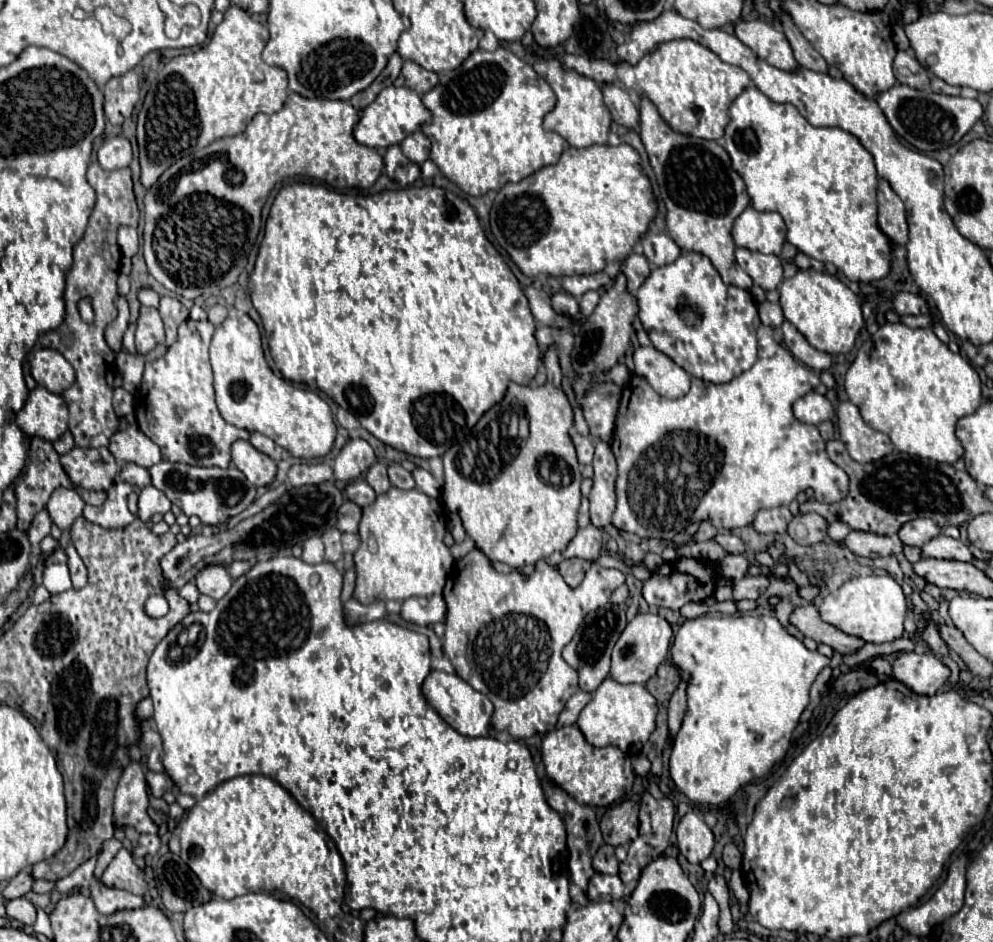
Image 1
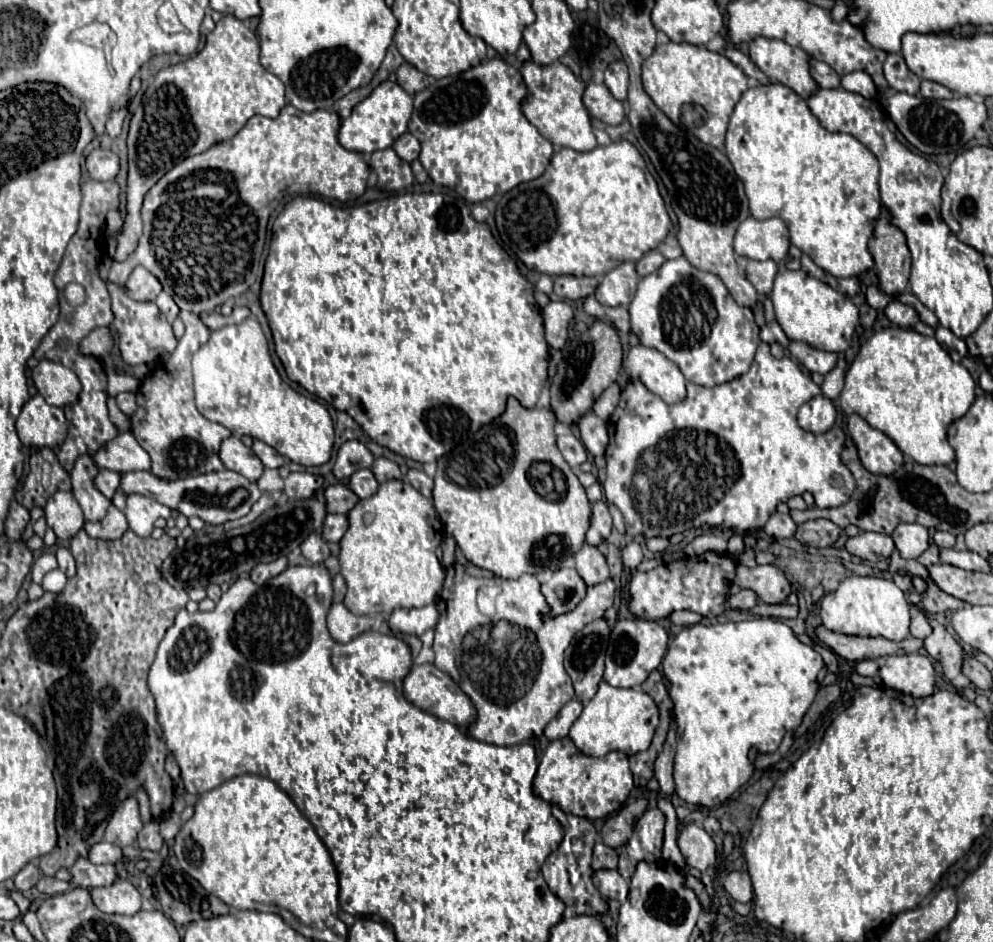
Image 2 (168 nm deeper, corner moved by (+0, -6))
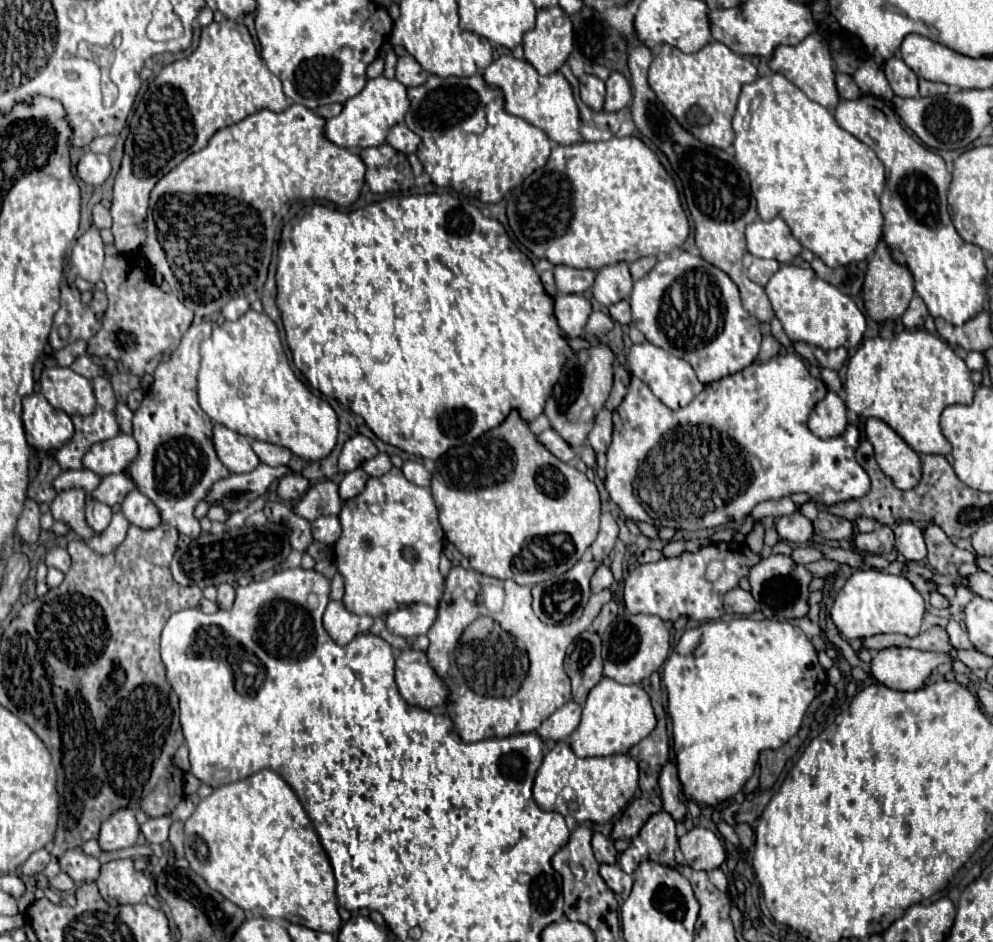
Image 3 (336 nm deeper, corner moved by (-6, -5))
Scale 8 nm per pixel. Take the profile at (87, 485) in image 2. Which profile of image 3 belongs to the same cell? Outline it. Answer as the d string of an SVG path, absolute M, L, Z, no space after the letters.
M87 501L85 519L87 519L87 523L89 523L89 527L93 531L101 533L111 521L111 507L109 505L101 505L99 501Z

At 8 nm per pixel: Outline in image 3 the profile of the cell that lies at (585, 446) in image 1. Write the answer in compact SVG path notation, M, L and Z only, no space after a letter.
M547 429L547 431L543 431L543 433L539 433L537 435L537 441L545 447L545 449L549 449L557 459L561 459L561 461L573 461L577 455L575 455L575 451L559 437L559 433L557 431L553 431L553 429Z

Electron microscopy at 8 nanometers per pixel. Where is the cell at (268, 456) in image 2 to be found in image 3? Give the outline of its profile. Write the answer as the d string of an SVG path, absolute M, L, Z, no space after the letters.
M253 441L251 447L257 453L257 457L261 459L261 463L265 463L265 465L287 465L291 459L291 451L281 447L281 445L273 445L273 443L265 443L265 441Z

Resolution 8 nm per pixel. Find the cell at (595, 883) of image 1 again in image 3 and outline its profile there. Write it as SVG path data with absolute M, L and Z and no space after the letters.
M601 865L601 877L605 879L605 883L609 885L609 889L613 889L619 895L627 895L631 891L631 877L627 873L621 871L619 865Z

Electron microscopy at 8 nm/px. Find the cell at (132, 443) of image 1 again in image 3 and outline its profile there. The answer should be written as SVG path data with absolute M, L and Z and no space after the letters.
M119 433L113 439L93 445L83 457L83 467L99 477L123 473L123 469L137 457L137 443L131 435Z

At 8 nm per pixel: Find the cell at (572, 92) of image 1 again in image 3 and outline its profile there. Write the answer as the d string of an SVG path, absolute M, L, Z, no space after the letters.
M501 55L483 71L483 81L489 87L497 87L503 91L507 113L517 115L527 123L539 127L557 145L571 145L583 141L579 135L579 109L573 99L571 85L561 73L541 77L527 61L515 59L511 55Z

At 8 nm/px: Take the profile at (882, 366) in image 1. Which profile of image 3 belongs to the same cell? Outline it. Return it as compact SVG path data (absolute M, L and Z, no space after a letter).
M925 329L901 331L893 339L867 339L849 359L845 377L845 405L863 417L877 417L895 429L919 455L947 455L949 441L939 427L939 415L947 405L969 405L975 385L965 361L947 341Z

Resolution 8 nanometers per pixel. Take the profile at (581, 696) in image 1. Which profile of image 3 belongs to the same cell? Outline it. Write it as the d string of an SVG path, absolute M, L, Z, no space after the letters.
M567 701L561 709L557 709L551 717L547 717L541 723L537 733L543 739L563 741L573 733L573 729L579 725L579 721L581 721L581 707L575 701Z

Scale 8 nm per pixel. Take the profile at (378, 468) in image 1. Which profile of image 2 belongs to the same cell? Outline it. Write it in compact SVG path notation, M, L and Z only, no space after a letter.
M357 470L349 478L349 488L363 500L363 498L371 498L377 492L379 482L375 480L375 476L373 476L371 470Z

